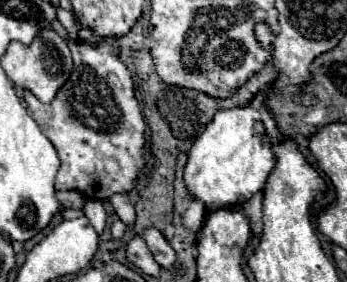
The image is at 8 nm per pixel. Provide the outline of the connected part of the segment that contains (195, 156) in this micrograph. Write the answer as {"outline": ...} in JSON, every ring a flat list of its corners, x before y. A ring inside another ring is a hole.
{"outline":[[234,107,218,111,206,131,194,141,188,163,184,169,184,181,192,197,202,199,208,209,220,209,228,205,246,203,256,191,264,189,268,175,276,167,274,145,280,143,280,129,270,109],[254,123,264,125,264,133,254,131]]}

